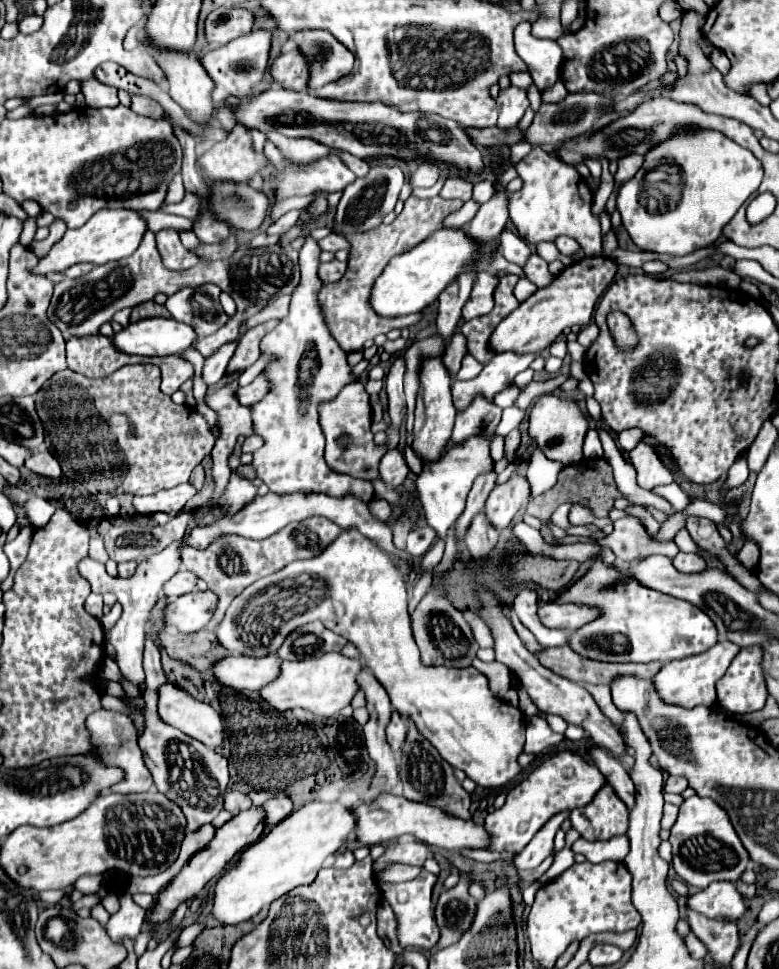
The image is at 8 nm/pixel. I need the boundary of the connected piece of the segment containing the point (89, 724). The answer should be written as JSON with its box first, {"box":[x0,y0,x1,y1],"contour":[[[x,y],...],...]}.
{"box":[85,709,153,793],"contour":[[[99,709],[99,711],[95,711],[93,715],[87,717],[85,727],[91,733],[93,755],[97,757],[97,761],[101,761],[103,765],[119,767],[119,769],[125,771],[123,781],[119,781],[117,785],[111,785],[109,793],[147,793],[147,791],[153,789],[151,771],[145,767],[143,753],[137,747],[137,727],[135,727],[135,723],[129,715],[109,711],[109,709]]]}

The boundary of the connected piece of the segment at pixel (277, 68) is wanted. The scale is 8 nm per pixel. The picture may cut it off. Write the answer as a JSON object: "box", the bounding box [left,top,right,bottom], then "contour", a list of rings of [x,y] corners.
{"box":[269,51,309,91],"contour":[[[297,51],[279,55],[279,59],[271,63],[269,75],[277,85],[289,91],[305,91],[305,81],[309,77],[305,69],[305,59]]]}

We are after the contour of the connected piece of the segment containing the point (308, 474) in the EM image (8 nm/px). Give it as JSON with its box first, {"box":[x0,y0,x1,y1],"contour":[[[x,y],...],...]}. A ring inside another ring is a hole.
{"box":[251,235,375,501],"contour":[[[307,235],[305,245],[299,251],[301,283],[291,299],[291,309],[279,325],[269,331],[261,341],[261,353],[273,357],[273,361],[263,369],[269,381],[269,393],[255,405],[251,405],[253,433],[263,437],[263,447],[253,453],[253,469],[257,477],[269,487],[271,493],[325,493],[331,497],[353,495],[361,501],[371,501],[375,489],[369,481],[345,477],[333,473],[325,459],[325,437],[319,425],[319,405],[333,401],[345,385],[357,383],[359,377],[347,363],[347,353],[339,349],[337,341],[329,335],[321,311],[317,307],[317,293],[321,281],[317,277],[319,265],[319,245]],[[305,357],[315,357],[315,367],[309,371],[309,379],[303,379],[301,361]]]}

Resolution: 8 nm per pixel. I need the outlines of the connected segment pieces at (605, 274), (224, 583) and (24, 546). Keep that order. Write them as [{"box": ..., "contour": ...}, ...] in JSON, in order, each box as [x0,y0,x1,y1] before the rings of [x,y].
[{"box":[489,255,617,355],"contour":[[[603,255],[585,257],[569,265],[553,279],[553,285],[537,289],[537,293],[525,299],[513,313],[509,313],[495,327],[489,339],[489,349],[495,355],[505,353],[505,351],[511,351],[517,355],[537,353],[537,351],[547,349],[565,327],[587,325],[593,315],[595,303],[599,301],[601,293],[609,287],[615,273],[617,273],[617,265],[609,257],[603,257]]]},{"box":[183,517,343,631],"contour":[[[311,517],[305,521],[297,521],[293,525],[287,525],[285,529],[281,529],[279,533],[271,535],[265,541],[249,541],[245,537],[223,537],[221,541],[215,541],[205,551],[195,551],[191,547],[183,547],[183,565],[187,565],[189,571],[193,571],[197,577],[201,577],[209,585],[209,589],[217,595],[217,607],[211,615],[207,629],[215,631],[217,623],[223,619],[225,609],[229,607],[229,601],[233,601],[233,597],[237,597],[237,593],[241,593],[241,589],[245,589],[247,585],[251,585],[253,581],[257,581],[261,577],[281,571],[291,561],[311,559],[311,557],[321,555],[341,533],[343,533],[343,529],[339,525],[335,525],[333,521],[329,521],[325,517]]]},{"box":[1,503,33,591],"contour":[[[13,503],[13,509],[17,513],[17,525],[21,527],[19,535],[11,541],[11,543],[5,543],[5,553],[9,557],[9,563],[11,563],[11,573],[9,577],[1,583],[1,589],[3,591],[9,591],[13,587],[13,577],[17,573],[17,569],[23,565],[25,557],[27,557],[27,551],[29,551],[29,543],[31,543],[31,537],[33,537],[33,529],[31,529],[31,523],[27,521],[27,515],[23,513],[23,509]]]}]

